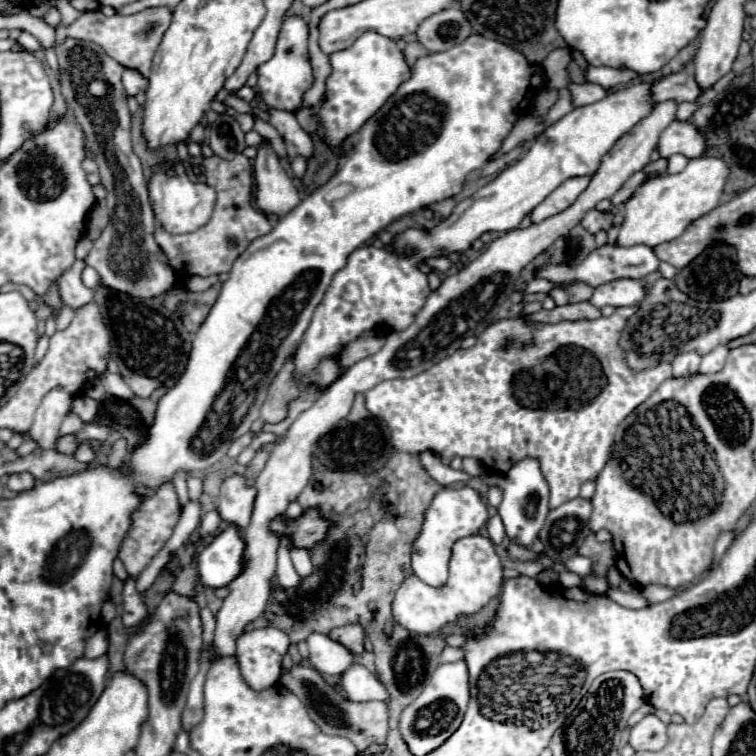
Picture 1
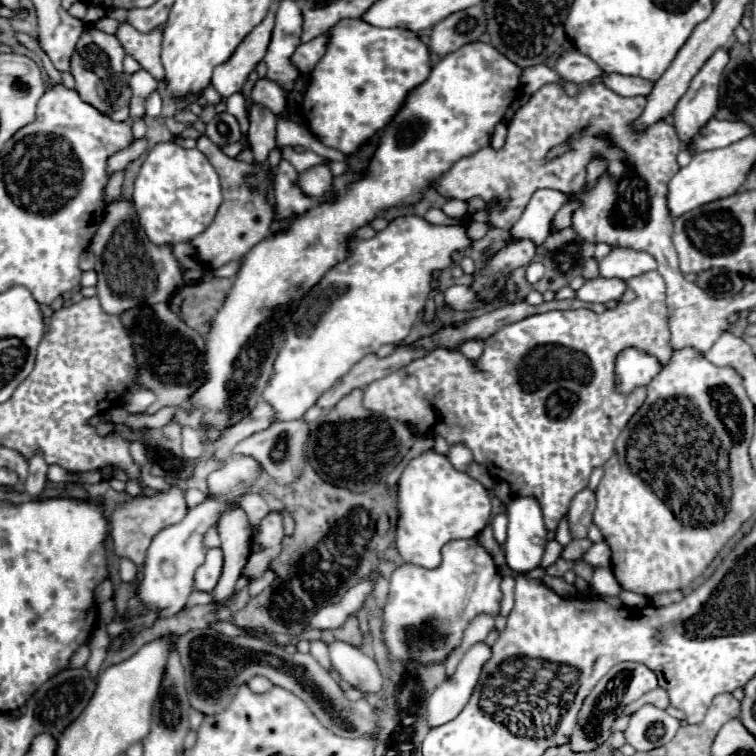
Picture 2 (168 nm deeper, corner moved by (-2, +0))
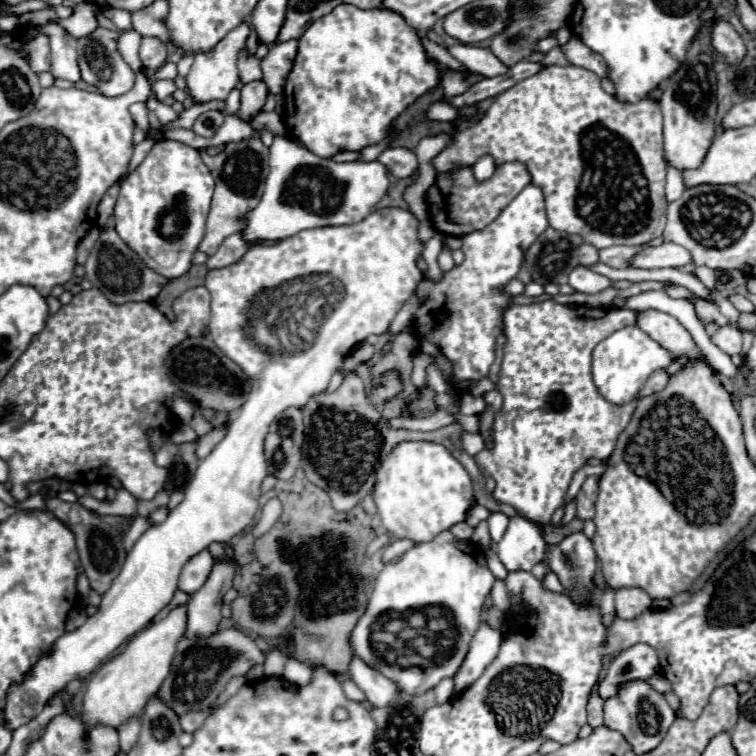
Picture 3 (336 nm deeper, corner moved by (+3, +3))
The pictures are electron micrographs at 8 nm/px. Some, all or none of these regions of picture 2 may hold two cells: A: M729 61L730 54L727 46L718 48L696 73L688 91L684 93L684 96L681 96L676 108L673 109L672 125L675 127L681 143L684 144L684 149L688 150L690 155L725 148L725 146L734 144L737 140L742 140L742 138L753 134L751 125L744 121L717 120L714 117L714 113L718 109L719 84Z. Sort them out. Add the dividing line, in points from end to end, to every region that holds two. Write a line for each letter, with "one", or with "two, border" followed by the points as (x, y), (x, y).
A: two, border (713, 117), (689, 142), (684, 144)

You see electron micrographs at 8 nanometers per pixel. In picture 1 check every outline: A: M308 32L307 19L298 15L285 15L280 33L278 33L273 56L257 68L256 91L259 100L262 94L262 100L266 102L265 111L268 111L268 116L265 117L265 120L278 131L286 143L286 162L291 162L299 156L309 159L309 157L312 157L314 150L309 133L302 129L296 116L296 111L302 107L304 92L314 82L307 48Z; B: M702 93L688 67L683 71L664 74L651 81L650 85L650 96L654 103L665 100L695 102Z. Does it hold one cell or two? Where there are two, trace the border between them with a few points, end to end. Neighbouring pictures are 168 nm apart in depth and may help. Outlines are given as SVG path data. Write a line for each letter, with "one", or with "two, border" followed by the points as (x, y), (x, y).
A: two, border (266, 108), (269, 106), (285, 108), (295, 113)
B: one

